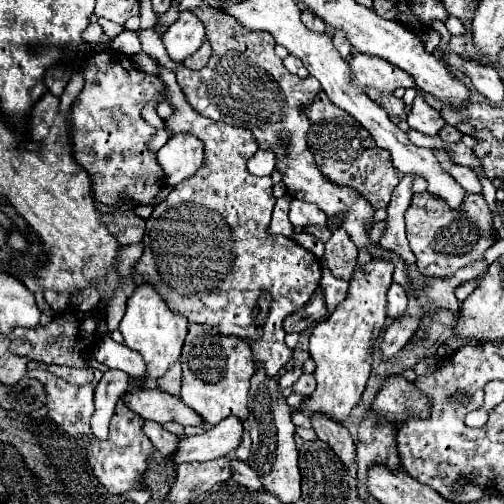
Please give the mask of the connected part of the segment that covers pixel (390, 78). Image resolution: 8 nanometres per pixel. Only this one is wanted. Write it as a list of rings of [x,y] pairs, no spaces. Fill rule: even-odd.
[[[354,53],[350,57],[350,83],[362,91],[372,87],[382,93],[394,93],[398,87],[414,87],[412,77],[402,69],[388,65],[388,61],[380,57],[368,57],[364,53]]]

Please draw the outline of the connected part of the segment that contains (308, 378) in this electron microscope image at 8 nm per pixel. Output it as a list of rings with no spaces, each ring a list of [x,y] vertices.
[[[302,375],[294,385],[292,385],[292,391],[294,393],[300,393],[300,395],[308,395],[312,393],[312,389],[316,387],[316,379],[312,375]]]

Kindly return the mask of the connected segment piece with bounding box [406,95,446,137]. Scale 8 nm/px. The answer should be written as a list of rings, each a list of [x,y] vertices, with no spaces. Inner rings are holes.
[[[416,95],[414,103],[412,103],[412,111],[408,113],[408,125],[428,137],[438,137],[440,129],[446,125],[446,121],[442,119],[442,115],[432,109],[420,95]]]

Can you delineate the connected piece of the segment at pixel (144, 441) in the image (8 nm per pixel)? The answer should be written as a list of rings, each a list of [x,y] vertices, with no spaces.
[[[118,401],[114,417],[110,421],[110,437],[108,437],[108,441],[100,443],[100,441],[96,441],[92,437],[92,447],[88,451],[88,463],[90,463],[92,471],[94,471],[94,475],[98,477],[98,481],[112,495],[120,495],[124,491],[140,487],[142,475],[146,471],[146,459],[154,449],[150,445],[148,437],[144,435],[144,431],[140,429],[140,421],[142,421],[142,417],[138,413],[130,411],[122,401]]]

